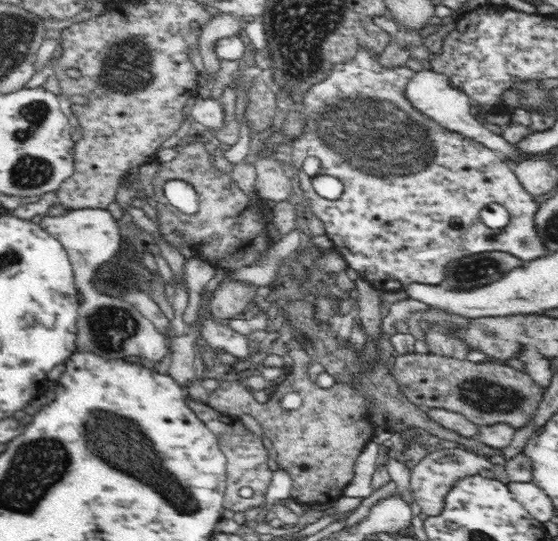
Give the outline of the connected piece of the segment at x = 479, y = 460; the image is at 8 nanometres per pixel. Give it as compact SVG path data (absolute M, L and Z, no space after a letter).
M461 446L439 449L424 456L416 467L410 469L410 490L417 505L421 508L422 514L425 517L439 515L443 511L445 497L447 497L449 489L459 480L478 475L483 469L487 468L488 462L484 456Z

